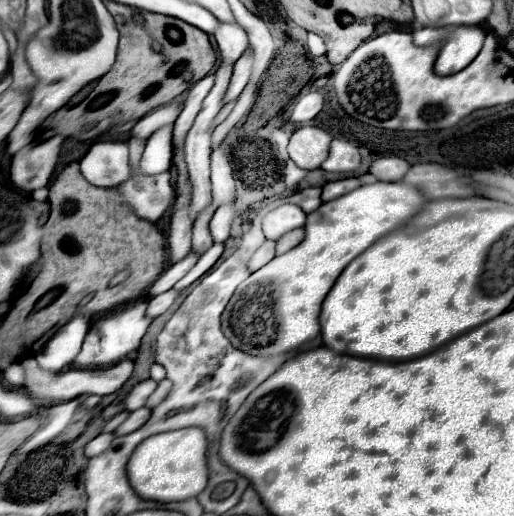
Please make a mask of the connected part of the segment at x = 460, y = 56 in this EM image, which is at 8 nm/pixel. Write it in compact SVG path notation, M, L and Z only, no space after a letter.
M424 27L414 31L414 45L430 47L440 43L434 73L452 75L462 71L476 58L485 37L486 32L482 27L456 27L456 29Z

